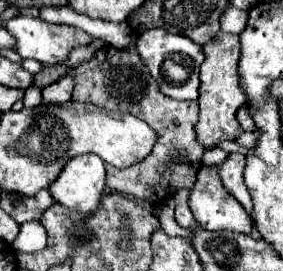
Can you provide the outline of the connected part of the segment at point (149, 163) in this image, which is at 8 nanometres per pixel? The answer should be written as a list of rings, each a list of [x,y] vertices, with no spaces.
[[[106,45],[98,49],[90,61],[78,65],[70,75],[76,79],[76,87],[72,93],[74,101],[94,103],[108,111],[134,113],[144,119],[158,135],[152,153],[140,163],[134,163],[128,169],[116,169],[112,165],[106,165],[106,185],[112,191],[134,195],[150,205],[162,205],[176,193],[176,189],[194,185],[204,153],[204,147],[198,143],[194,133],[194,125],[198,121],[198,103],[174,101],[162,95],[158,83],[144,67],[134,45],[126,49]]]

